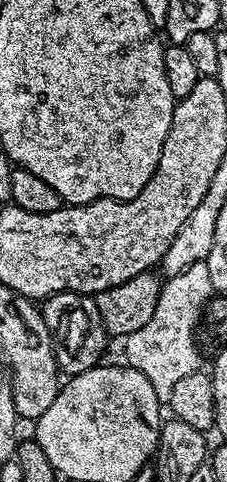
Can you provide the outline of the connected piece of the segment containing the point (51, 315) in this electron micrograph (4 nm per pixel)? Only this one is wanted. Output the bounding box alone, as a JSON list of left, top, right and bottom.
[40,291,108,378]

